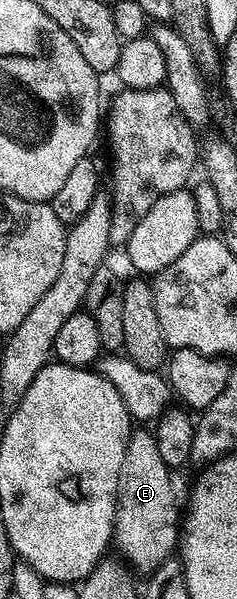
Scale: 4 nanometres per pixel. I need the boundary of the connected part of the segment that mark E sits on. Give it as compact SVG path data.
M132 430L125 449L125 461L121 461L119 504L115 510L113 539L117 547L119 543L124 551L122 554L136 568L144 567L147 573L170 558L174 552L171 550L174 547L176 550L181 539L181 511L179 515L179 503L175 500L175 483L171 475L172 468L161 461L154 434L150 430Z

